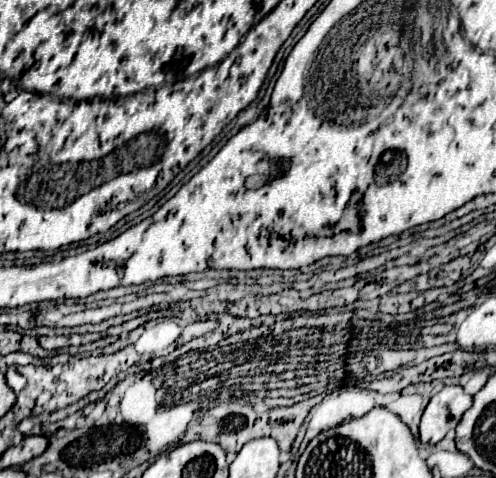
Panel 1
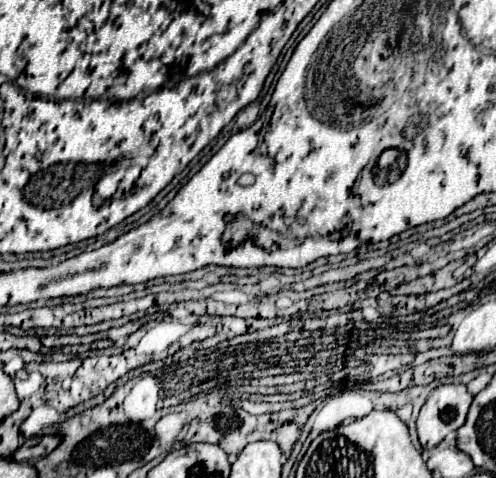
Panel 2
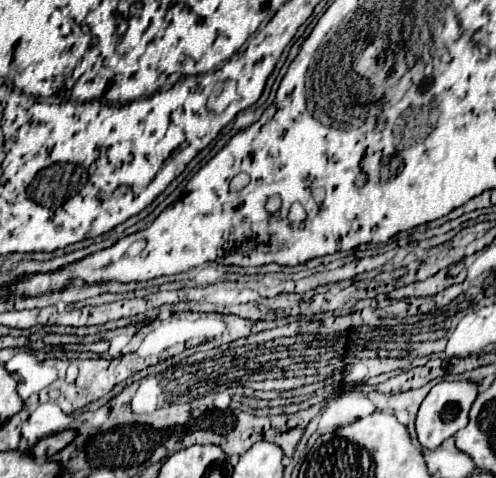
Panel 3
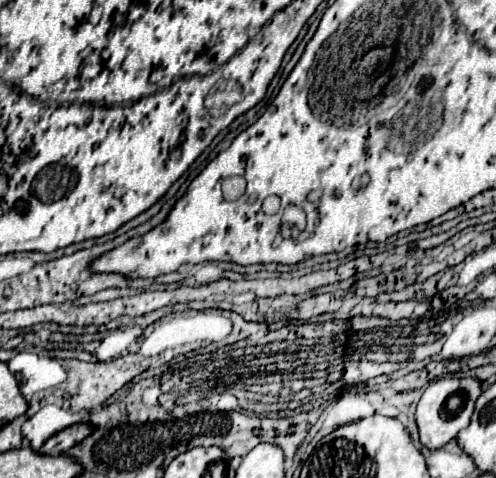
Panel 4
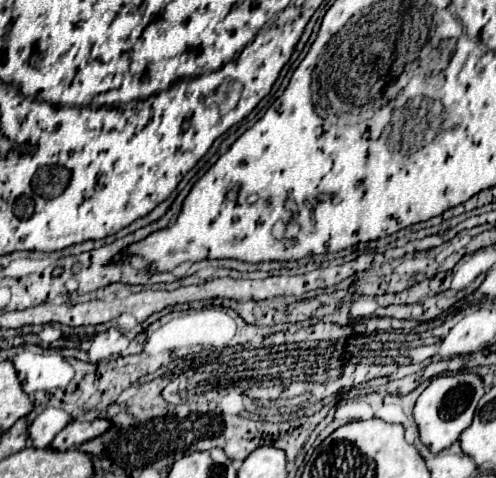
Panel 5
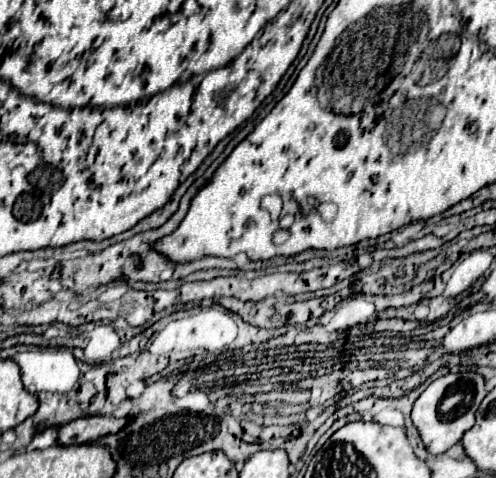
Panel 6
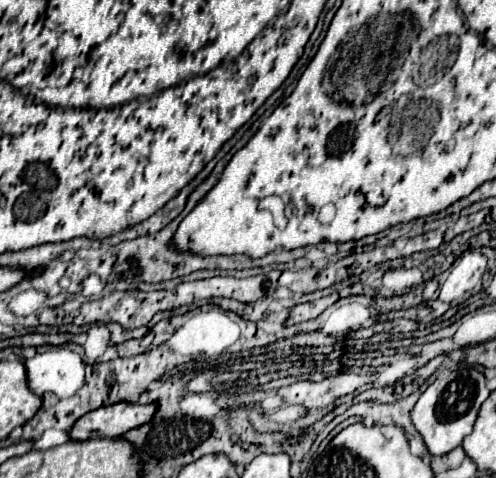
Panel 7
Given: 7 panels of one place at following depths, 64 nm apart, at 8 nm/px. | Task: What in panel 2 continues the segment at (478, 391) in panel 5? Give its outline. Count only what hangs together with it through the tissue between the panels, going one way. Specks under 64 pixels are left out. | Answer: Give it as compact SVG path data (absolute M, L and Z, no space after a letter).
M440 384L434 388L416 420L420 444L434 448L450 432L458 430L466 422L472 398L464 384Z

